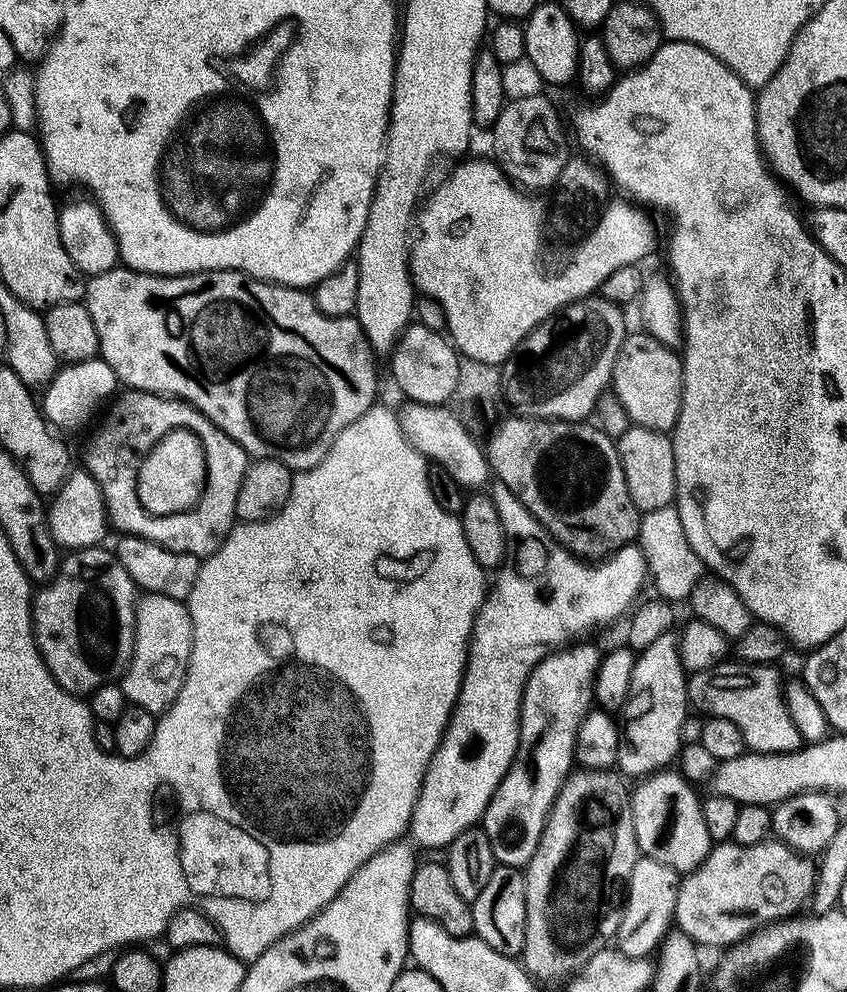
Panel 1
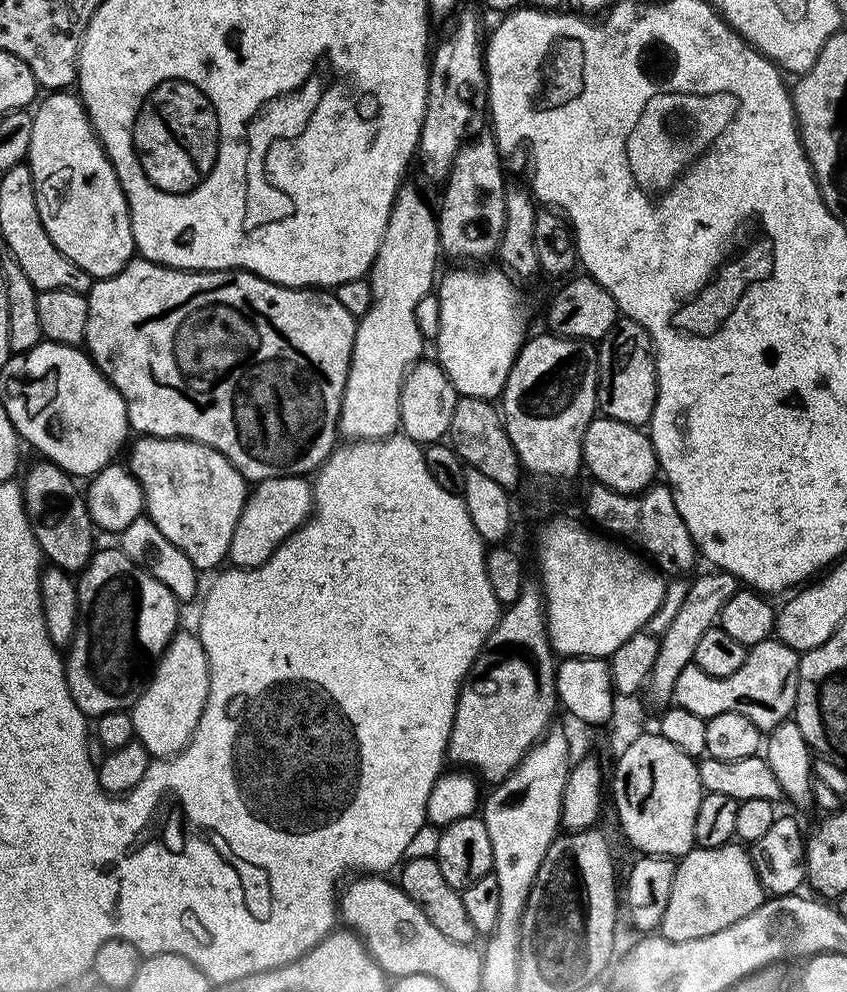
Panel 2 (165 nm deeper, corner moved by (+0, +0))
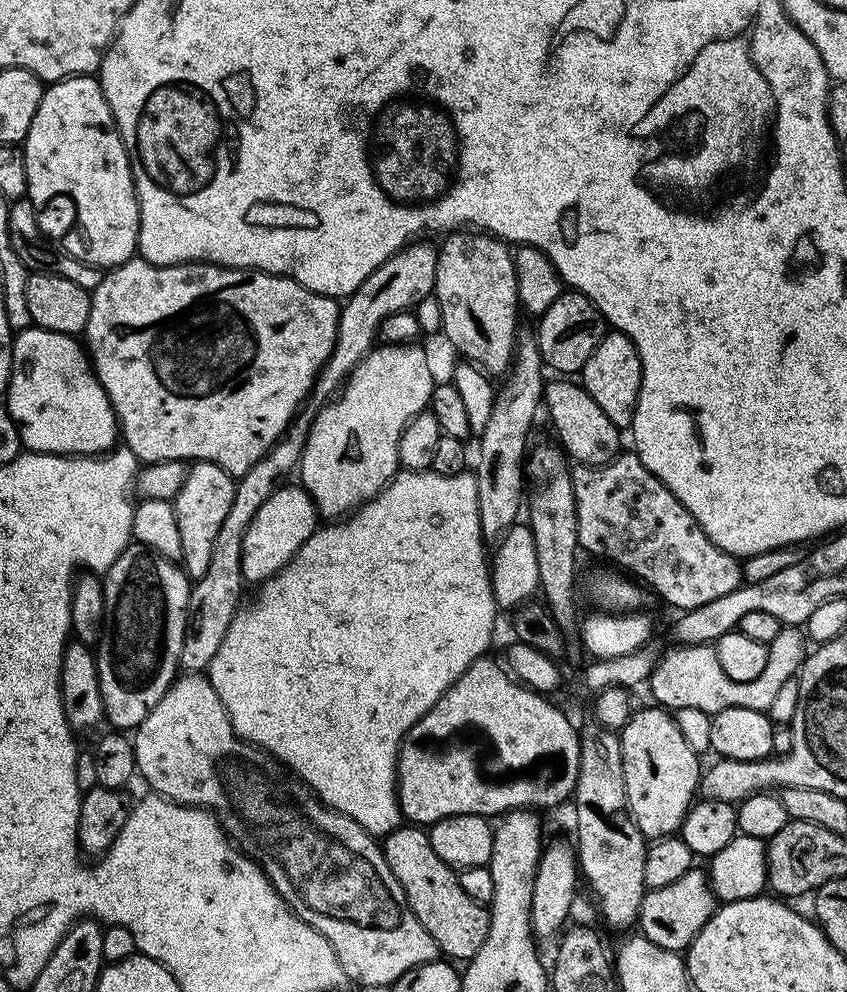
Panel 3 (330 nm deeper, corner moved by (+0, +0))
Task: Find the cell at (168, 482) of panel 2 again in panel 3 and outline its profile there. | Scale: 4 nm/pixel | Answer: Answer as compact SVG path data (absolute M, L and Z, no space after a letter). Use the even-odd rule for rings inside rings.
M197 460L185 471L184 481L178 490L174 507L178 518L178 534L182 534L182 567L189 581L195 582L210 567L210 554L214 554L214 538L226 514L230 514L230 502L234 502L236 480L217 464Z

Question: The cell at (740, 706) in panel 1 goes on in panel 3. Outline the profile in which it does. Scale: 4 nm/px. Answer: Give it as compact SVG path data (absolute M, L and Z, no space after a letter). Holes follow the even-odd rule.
M781 627L778 638L768 645L766 670L754 678L754 682L734 682L722 674L722 666L718 666L715 647L711 643L698 645L673 646L668 653L664 652L656 661L651 674L650 687L657 705L668 710L694 706L694 710L706 713L721 712L734 706L746 706L750 710L765 711L778 689L788 680L793 679L804 665L806 655L806 636L799 627Z

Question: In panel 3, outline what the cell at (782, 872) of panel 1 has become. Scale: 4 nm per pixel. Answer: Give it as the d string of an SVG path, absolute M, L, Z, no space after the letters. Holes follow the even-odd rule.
M693 866L686 874L682 874L682 878L678 878L678 882L645 891L638 928L650 942L671 952L680 952L687 949L702 926L706 926L717 907L718 901L712 894L712 885L705 869L703 872L700 866Z

